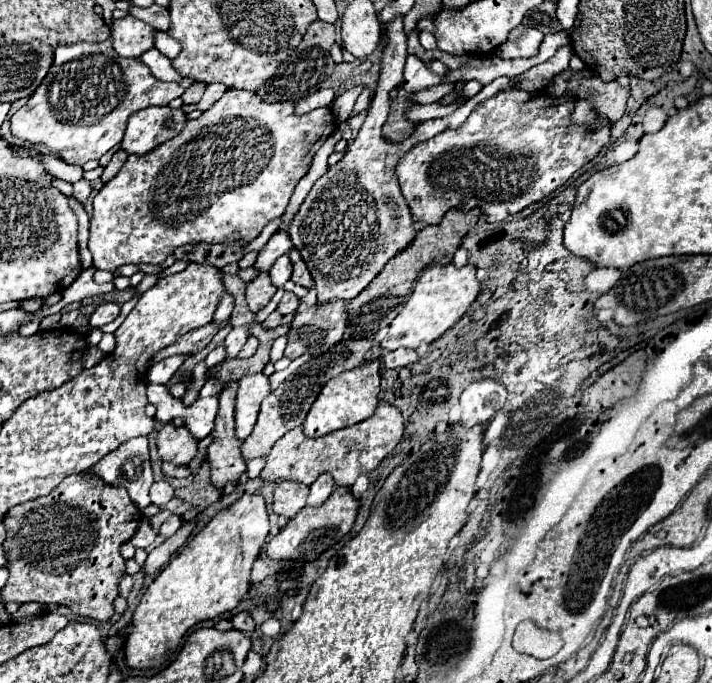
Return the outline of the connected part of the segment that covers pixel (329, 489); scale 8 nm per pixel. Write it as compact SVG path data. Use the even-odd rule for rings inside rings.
M323 473L323 475L311 485L311 491L309 491L309 497L307 497L307 505L309 505L309 507L319 507L319 505L323 505L323 503L329 499L329 495L333 493L333 489L335 489L333 477L331 477L329 473Z

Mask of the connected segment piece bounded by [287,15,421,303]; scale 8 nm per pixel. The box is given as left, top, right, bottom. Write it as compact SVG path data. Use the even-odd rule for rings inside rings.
M403 15L393 17L387 23L385 33L387 33L387 41L385 41L383 59L381 59L381 73L377 79L375 97L371 99L361 131L355 137L355 141L349 145L349 149L345 151L343 159L339 163L335 163L333 167L329 167L327 173L315 181L313 189L309 191L307 199L303 201L299 213L295 215L295 219L291 221L291 227L287 231L293 247L301 253L301 257L305 259L305 263L315 279L319 303L327 303L331 299L343 299L343 301L355 299L373 281L373 277L377 277L377 273L381 273L385 263L389 263L395 257L395 253L401 253L401 249L407 249L411 245L413 237L417 235L417 231L413 227L409 205L399 189L395 165L401 159L401 155L405 155L405 151L411 149L411 145L417 145L421 141L421 137L415 137L413 141L407 139L403 143L389 143L383 139L382 135L382 127L390 112L391 98L389 94L391 89L399 87L399 83L403 79L403 65L409 55L407 53L407 35L403 31Z

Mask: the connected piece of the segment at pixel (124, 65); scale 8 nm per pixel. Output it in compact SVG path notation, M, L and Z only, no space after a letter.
M113 39L101 43L75 43L67 47L55 49L55 59L45 75L43 83L29 97L29 101L11 117L11 133L23 141L39 143L49 147L59 159L71 165L85 165L89 159L101 159L111 147L121 143L125 125L131 113L157 105L169 105L173 99L183 95L183 87L179 83L161 83L151 73L143 61L125 59L115 53Z

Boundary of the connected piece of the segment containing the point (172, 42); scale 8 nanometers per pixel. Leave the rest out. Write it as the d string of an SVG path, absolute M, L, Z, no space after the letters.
M157 33L157 37L155 37L157 41L155 41L155 47L163 53L163 55L167 55L169 59L175 59L179 53L181 53L181 43L177 41L177 39L173 39L173 37L169 37L167 33Z

